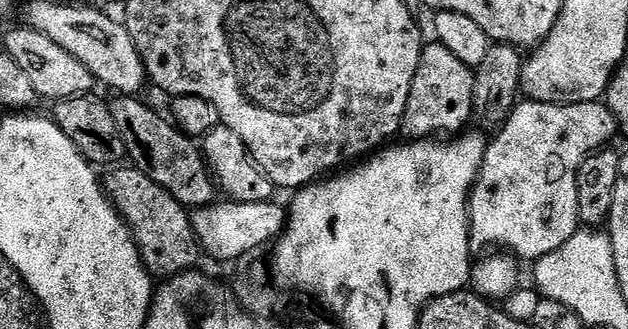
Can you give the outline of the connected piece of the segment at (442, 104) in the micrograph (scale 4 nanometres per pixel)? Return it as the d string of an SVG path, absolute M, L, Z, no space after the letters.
M428 42L423 48L413 85L409 89L402 134L412 140L454 137L470 124L467 122L472 122L474 110L475 73L472 67L465 65L465 61L461 61L461 57L454 55L445 44Z

